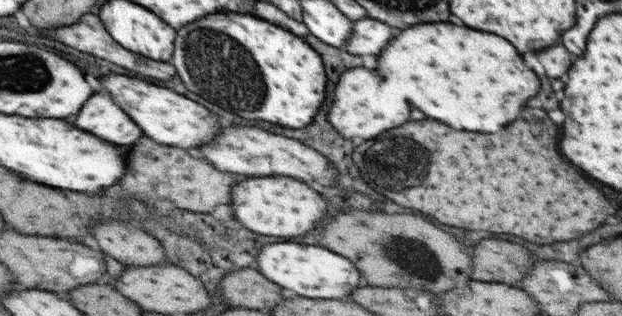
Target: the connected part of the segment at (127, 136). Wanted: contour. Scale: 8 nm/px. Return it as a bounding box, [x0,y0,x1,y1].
[72,94,144,146]

